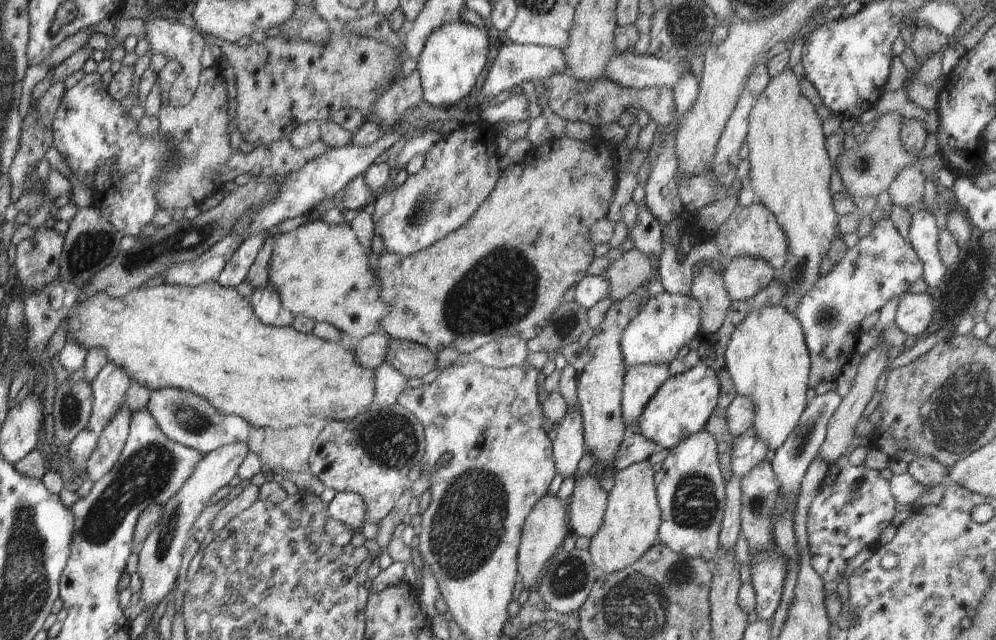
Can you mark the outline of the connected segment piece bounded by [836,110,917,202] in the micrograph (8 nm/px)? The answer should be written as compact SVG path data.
M898 111L881 113L876 117L874 128L866 136L862 144L844 149L838 155L836 168L840 173L846 194L858 197L862 201L863 196L877 196L889 189L894 179L906 168L917 165L917 160L904 150L901 141L903 120L906 119Z

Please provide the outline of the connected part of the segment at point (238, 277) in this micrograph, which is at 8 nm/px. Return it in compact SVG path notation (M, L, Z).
M259 232L248 235L239 247L231 254L226 266L215 280L226 288L235 288L247 278L250 266L254 262L258 252L266 240L266 232Z

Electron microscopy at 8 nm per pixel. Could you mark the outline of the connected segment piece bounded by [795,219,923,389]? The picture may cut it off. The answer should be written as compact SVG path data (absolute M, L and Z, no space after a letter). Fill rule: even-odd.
M891 219L876 222L870 235L860 239L852 248L848 248L842 260L828 272L820 275L812 288L804 294L796 307L795 317L800 321L806 346L811 356L808 388L816 388L825 379L835 379L842 374L842 366L850 362L855 354L856 342L862 332L860 322L873 312L878 312L894 296L902 296L912 282L923 278L923 264L907 239L902 238Z

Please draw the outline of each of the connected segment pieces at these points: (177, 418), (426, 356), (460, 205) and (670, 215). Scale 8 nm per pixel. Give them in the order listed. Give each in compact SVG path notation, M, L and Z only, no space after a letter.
M176 387L152 389L145 408L150 411L160 430L170 440L185 447L195 448L204 455L224 445L236 444L240 441L246 443L251 428L240 416L223 415L205 398Z
M390 338L385 362L399 370L407 379L422 378L437 369L435 354L421 344Z
M490 121L460 124L459 128L448 135L440 137L436 144L425 154L422 168L398 188L386 188L380 196L374 198L369 206L376 230L383 240L385 251L400 256L410 256L415 252L432 246L438 240L458 230L476 212L483 200L494 190L501 175L499 156L495 140L498 137L496 128Z
M674 135L662 146L658 159L654 158L656 163L651 170L647 183L644 184L645 197L642 204L656 217L662 229L685 212L678 192L677 180L675 179L677 176L677 156L675 150L676 144Z

